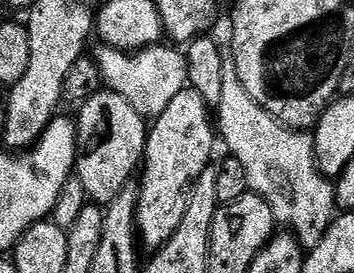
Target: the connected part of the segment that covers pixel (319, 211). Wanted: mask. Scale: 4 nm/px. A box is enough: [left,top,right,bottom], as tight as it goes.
[215,49,338,248]

